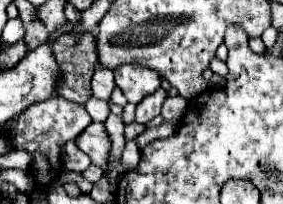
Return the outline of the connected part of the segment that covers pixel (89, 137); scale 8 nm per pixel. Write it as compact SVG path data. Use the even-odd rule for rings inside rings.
M90 123L78 137L76 137L78 149L82 149L94 165L106 169L106 153L110 149L110 139L106 137L104 123Z

